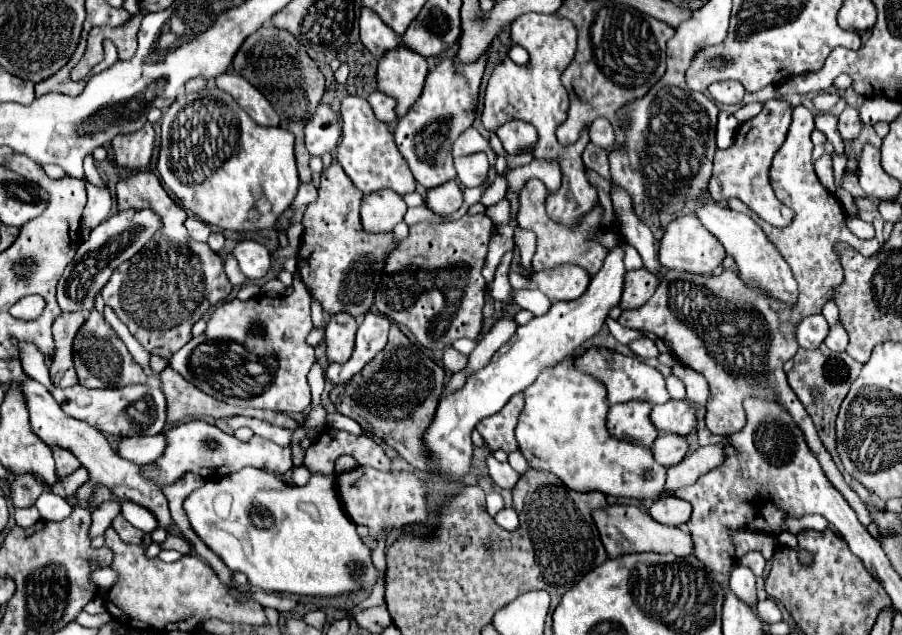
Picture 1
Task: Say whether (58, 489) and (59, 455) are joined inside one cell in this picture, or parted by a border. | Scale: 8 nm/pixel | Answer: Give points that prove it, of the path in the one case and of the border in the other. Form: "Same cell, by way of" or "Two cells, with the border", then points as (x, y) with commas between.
Two cells, with the border (57, 478), (66, 478), (66, 476), (70, 476), (70, 474), (74, 473), (82, 466)

